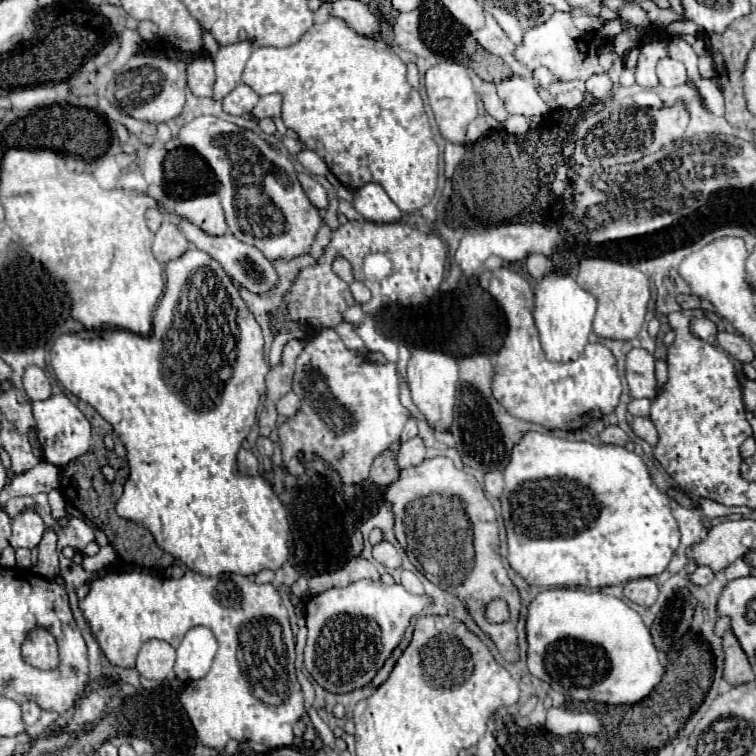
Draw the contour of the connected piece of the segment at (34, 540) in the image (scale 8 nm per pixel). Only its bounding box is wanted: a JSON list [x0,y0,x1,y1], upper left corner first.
[9,510,45,548]

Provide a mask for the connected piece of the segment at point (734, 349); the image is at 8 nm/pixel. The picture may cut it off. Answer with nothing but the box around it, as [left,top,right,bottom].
[717,332,755,362]

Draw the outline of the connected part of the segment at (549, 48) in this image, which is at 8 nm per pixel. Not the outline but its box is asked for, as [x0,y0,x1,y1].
[513,10,625,82]

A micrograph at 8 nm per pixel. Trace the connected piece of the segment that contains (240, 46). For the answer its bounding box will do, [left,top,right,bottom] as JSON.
[213,40,253,100]

